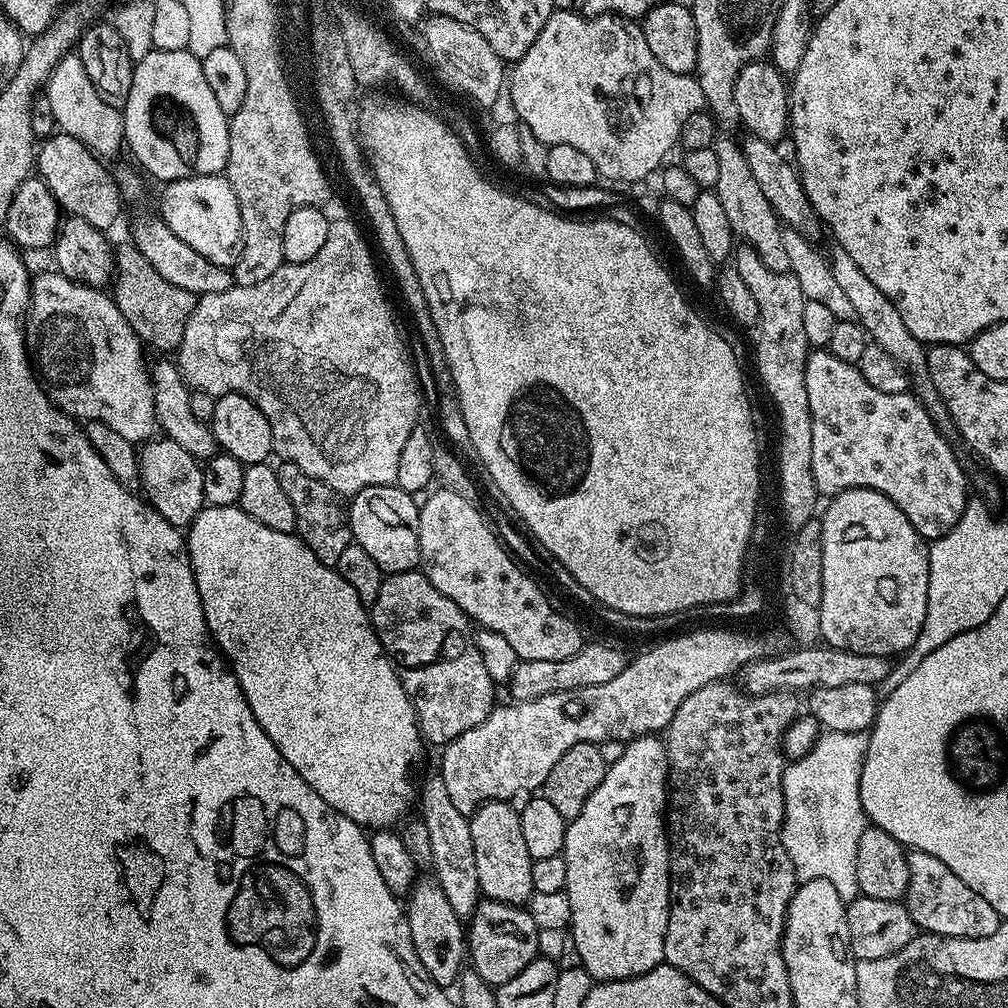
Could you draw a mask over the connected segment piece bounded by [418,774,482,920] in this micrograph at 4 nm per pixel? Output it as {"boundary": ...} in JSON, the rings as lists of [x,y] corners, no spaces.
{"boundary":[[[432,774],[418,792],[418,808],[420,804],[420,819],[426,826],[430,839],[430,850],[433,864],[433,875],[443,894],[449,899],[450,906],[461,920],[471,917],[479,904],[481,891],[478,882],[477,866],[474,857],[474,842],[470,835],[469,817],[455,809],[446,784],[438,774]]]}

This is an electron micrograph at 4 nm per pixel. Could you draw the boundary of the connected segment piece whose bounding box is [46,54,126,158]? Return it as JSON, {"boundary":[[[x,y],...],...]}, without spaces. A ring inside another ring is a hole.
{"boundary":[[[69,54],[63,56],[58,62],[58,66],[54,68],[46,85],[46,96],[48,92],[47,111],[54,114],[56,126],[59,131],[70,134],[74,138],[78,138],[78,142],[82,142],[87,148],[92,149],[97,156],[101,158],[109,158],[108,156],[116,156],[125,147],[124,138],[124,117],[121,109],[110,106],[110,102],[106,102],[102,98],[102,94],[98,94],[98,90],[94,86],[94,82],[90,82],[90,74],[86,74],[86,70],[82,66],[82,58],[78,54]]]}

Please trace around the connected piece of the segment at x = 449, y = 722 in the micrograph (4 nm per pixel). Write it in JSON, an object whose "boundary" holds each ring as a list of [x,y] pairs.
{"boundary":[[[423,571],[385,575],[378,598],[370,605],[370,623],[380,645],[395,664],[406,694],[412,699],[416,724],[420,727],[421,737],[429,745],[446,746],[454,738],[466,734],[466,730],[474,730],[474,726],[486,722],[497,703],[496,692],[492,689],[495,688],[494,682],[486,670],[486,662],[482,662],[482,654],[476,645],[473,621],[453,600],[439,592]]]}

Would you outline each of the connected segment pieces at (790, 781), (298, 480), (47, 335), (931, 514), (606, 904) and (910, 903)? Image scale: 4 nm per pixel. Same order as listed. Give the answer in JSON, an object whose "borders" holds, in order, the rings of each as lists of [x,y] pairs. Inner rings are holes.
{"borders":[[[[821,731],[816,739],[816,744],[806,755],[800,759],[793,759],[784,770],[784,829],[782,836],[784,845],[786,846],[786,854],[790,854],[790,862],[794,862],[796,867],[797,881],[806,880],[828,880],[830,886],[834,886],[834,890],[838,890],[838,894],[845,902],[856,899],[860,895],[860,886],[858,884],[858,866],[856,859],[858,858],[859,839],[862,838],[866,827],[866,817],[864,815],[864,807],[862,806],[862,794],[860,793],[860,779],[862,778],[862,766],[864,759],[868,753],[868,732],[830,732]]],[[[284,462],[276,468],[278,483],[282,491],[290,497],[296,515],[296,532],[310,550],[319,558],[320,563],[336,565],[338,558],[342,558],[342,550],[353,543],[352,523],[348,520],[348,508],[342,501],[341,493],[334,491],[326,482],[318,482],[318,478],[310,478],[298,466]]],[[[59,270],[51,271],[52,272],[44,272],[37,280],[35,277],[35,279],[31,281],[32,299],[26,317],[26,340],[30,345],[30,356],[34,361],[35,371],[42,381],[48,397],[52,399],[66,415],[75,418],[77,421],[87,422],[90,420],[100,420],[106,426],[110,426],[110,430],[118,430],[118,434],[122,434],[122,438],[126,438],[133,442],[147,442],[153,439],[158,432],[156,406],[154,404],[156,390],[153,377],[150,375],[150,368],[144,365],[144,352],[146,353],[145,345],[136,337],[136,331],[132,329],[130,322],[126,322],[126,318],[122,318],[122,314],[118,310],[115,299],[113,299],[109,293],[107,296],[107,291],[92,288],[88,284],[78,284],[76,281],[63,276]]],[[[827,350],[809,351],[808,361],[806,362],[806,398],[810,398],[810,434],[812,435],[812,469],[814,470],[814,482],[816,483],[817,493],[831,498],[839,492],[844,492],[847,488],[869,488],[878,490],[886,494],[910,518],[914,530],[925,542],[931,542],[942,538],[953,528],[958,520],[962,518],[962,510],[968,505],[970,493],[968,493],[968,480],[964,477],[964,468],[960,465],[960,460],[956,457],[954,449],[948,445],[948,440],[941,428],[933,422],[930,414],[924,409],[923,404],[911,391],[908,392],[883,392],[880,388],[875,388],[866,377],[860,373],[861,369],[854,364],[842,362],[842,358],[834,358],[834,354]]],[[[649,734],[637,736],[634,740],[625,743],[622,758],[618,758],[608,766],[608,773],[602,778],[602,782],[586,798],[582,810],[567,821],[564,830],[563,858],[566,862],[566,882],[563,892],[570,902],[570,939],[578,950],[580,967],[585,968],[592,975],[593,981],[605,980],[629,980],[635,976],[646,974],[665,963],[664,943],[666,942],[666,926],[672,909],[672,861],[670,859],[670,845],[668,843],[668,830],[666,827],[666,809],[668,806],[668,749],[665,741],[659,735]]],[[[908,852],[908,869],[910,882],[906,893],[906,907],[910,918],[921,933],[934,936],[957,936],[958,938],[986,938],[986,934],[994,934],[1002,923],[998,910],[982,898],[982,894],[974,894],[946,862],[938,862],[934,854]]]]}

